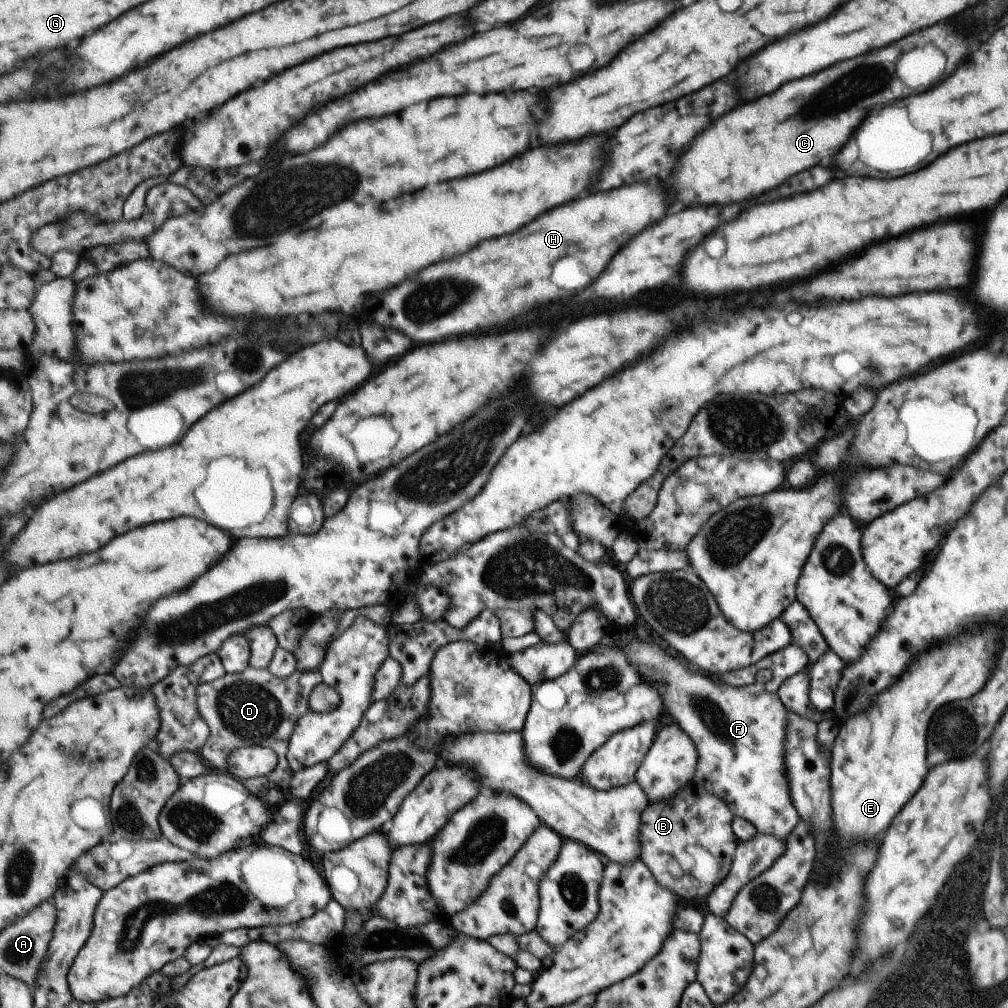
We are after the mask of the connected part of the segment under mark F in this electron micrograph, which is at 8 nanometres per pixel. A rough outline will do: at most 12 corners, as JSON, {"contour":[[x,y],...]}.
{"contour":[[620,649],[653,676],[694,740],[692,782],[757,833],[800,817],[786,777],[787,709],[669,656]]}

